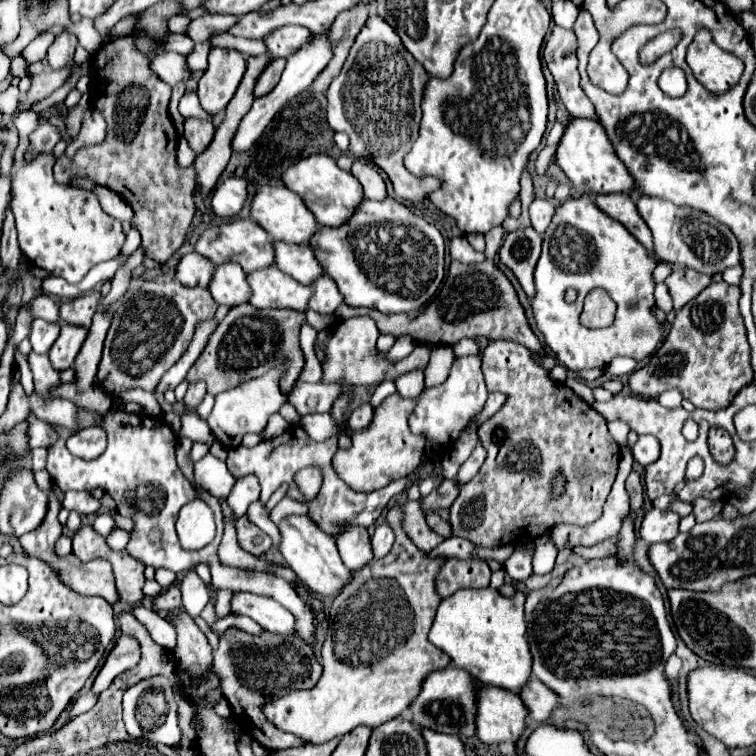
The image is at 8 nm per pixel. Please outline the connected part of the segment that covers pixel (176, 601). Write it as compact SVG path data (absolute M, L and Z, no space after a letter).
M178 585L168 587L166 591L162 591L158 597L154 597L154 611L172 611L176 607L180 607L180 589Z

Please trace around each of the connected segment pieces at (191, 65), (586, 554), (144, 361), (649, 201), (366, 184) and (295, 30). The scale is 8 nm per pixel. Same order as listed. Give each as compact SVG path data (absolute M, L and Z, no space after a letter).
M202 43L202 45L196 45L192 49L192 53L186 55L186 65L188 65L188 71L202 71L204 69L204 63L206 63L206 57L208 57L208 51L210 51L210 43Z
M617 537L613 538L613 546L612 546L612 538L597 543L591 547L581 547L577 546L574 548L574 552L586 560L591 560L595 558L603 558L607 556L612 556L617 554L616 543L618 541Z
M176 279L168 283L144 281L134 289L130 287L112 313L112 317L118 319L112 319L108 329L100 371L96 375L96 383L112 395L112 407L120 407L116 395L122 389L142 387L144 391L154 391L160 377L182 357L182 351L188 347L196 321L214 317L216 309L218 303L212 299L208 289L190 289Z
M642 195L636 201L636 207L640 217L648 223L652 231L654 251L662 261L670 265L690 267L708 275L722 273L724 269L740 263L740 243L736 235L724 223L718 223L714 217L706 215L704 211L692 207L680 207L674 205L672 201L662 201L646 195Z
M364 157L356 159L354 165L352 165L352 175L364 187L364 199L376 199L376 201L384 201L386 199L384 179L380 175L380 169L372 161L368 161Z
M288 25L288 27L280 27L280 29L272 31L270 35L266 35L264 43L272 57L288 57L294 51L298 51L302 47L302 43L308 41L310 35L312 33L304 27Z

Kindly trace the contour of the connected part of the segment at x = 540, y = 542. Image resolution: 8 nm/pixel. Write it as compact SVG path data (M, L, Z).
M550 531L535 539L535 543L534 573L536 575L544 575L544 573L552 571L554 561L556 561L556 555L558 555L558 549L556 549L556 545L551 540Z

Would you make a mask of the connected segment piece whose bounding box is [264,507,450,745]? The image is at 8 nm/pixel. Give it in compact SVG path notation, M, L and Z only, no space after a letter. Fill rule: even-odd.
M392 507L386 515L386 521L396 535L390 553L384 559L352 571L352 579L332 601L328 635L322 647L324 673L316 687L308 691L290 691L288 695L274 699L264 707L264 715L274 727L284 733L298 735L304 745L322 745L334 737L344 737L346 733L354 731L354 727L366 725L374 729L396 715L402 715L408 709L408 703L412 703L416 697L416 691L420 691L420 683L428 671L442 669L450 663L450 657L444 651L428 643L428 631L440 603L440 597L434 591L434 577L442 559L430 561L426 553L414 547L400 527L400 517L402 513L398 507Z

